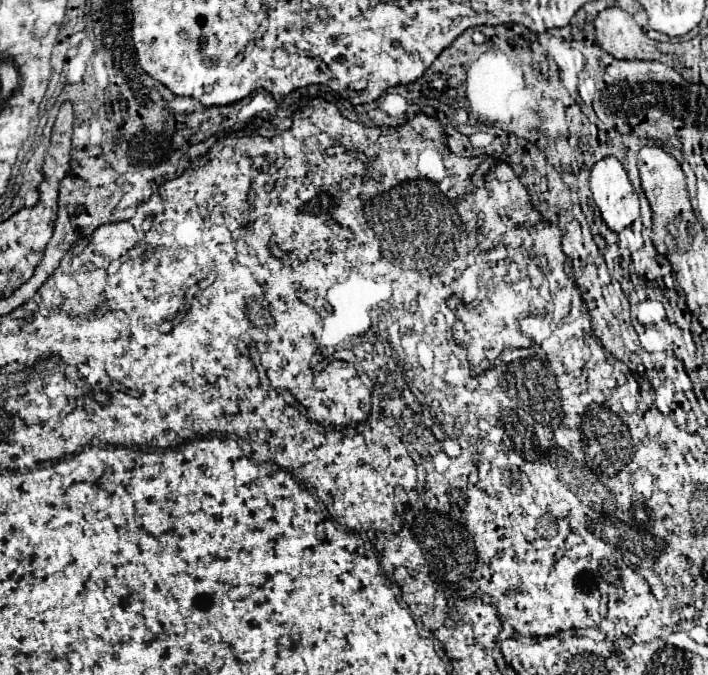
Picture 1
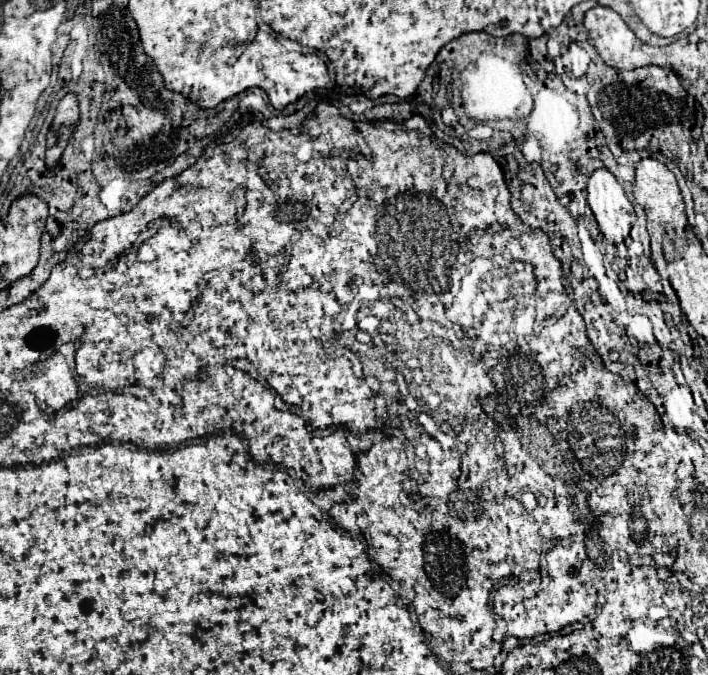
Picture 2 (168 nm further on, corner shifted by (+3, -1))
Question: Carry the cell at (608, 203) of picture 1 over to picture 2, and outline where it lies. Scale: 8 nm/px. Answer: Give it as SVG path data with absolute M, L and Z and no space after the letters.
M597 169L587 183L587 203L609 243L621 243L635 223L635 211L611 171Z

